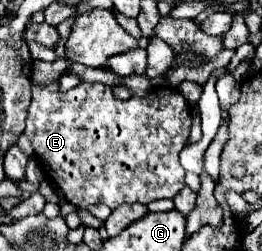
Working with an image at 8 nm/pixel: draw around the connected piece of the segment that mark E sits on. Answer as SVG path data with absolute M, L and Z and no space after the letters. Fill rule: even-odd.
M51 81L47 85L35 83L31 91L33 101L27 115L25 135L31 141L35 157L43 165L47 177L57 183L65 199L77 209L85 209L95 203L115 209L139 199L173 199L185 187L185 171L179 163L179 153L189 143L191 109L177 89L161 87L149 91L145 97L131 97L127 101L117 99L111 87L101 83L81 83L75 89L59 91L59 83Z

